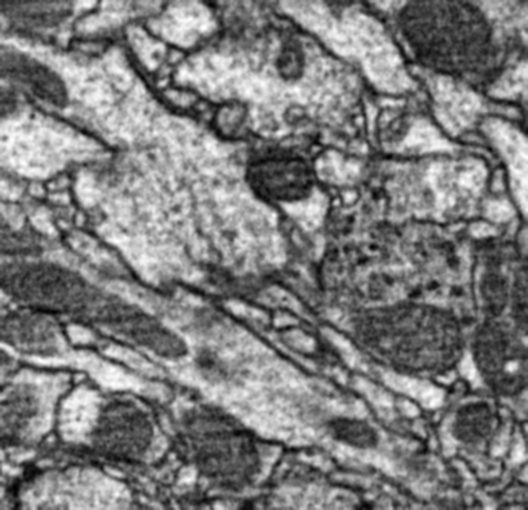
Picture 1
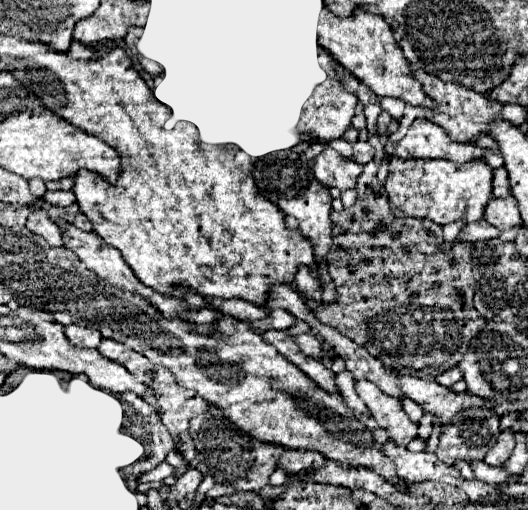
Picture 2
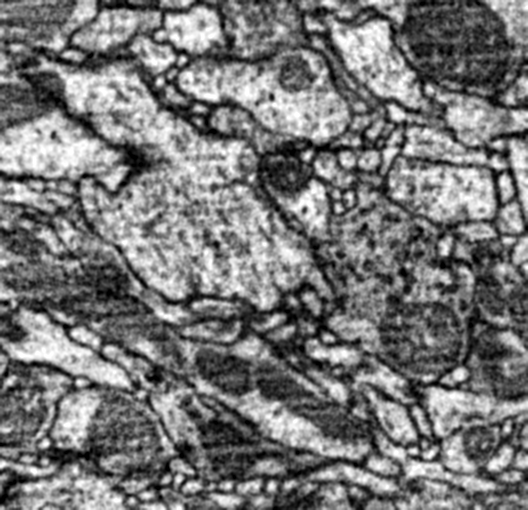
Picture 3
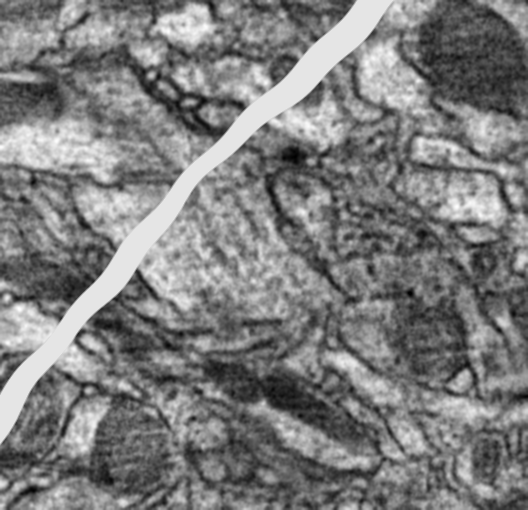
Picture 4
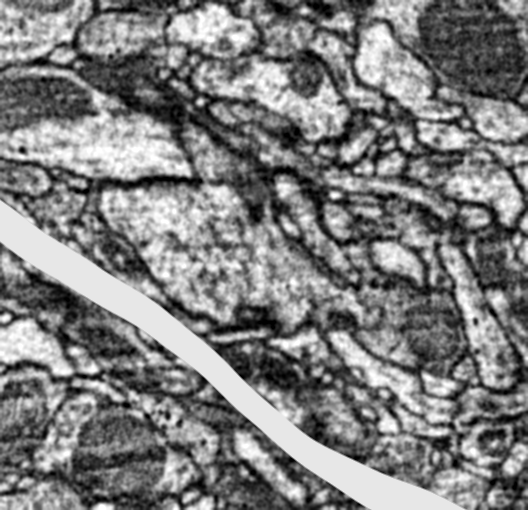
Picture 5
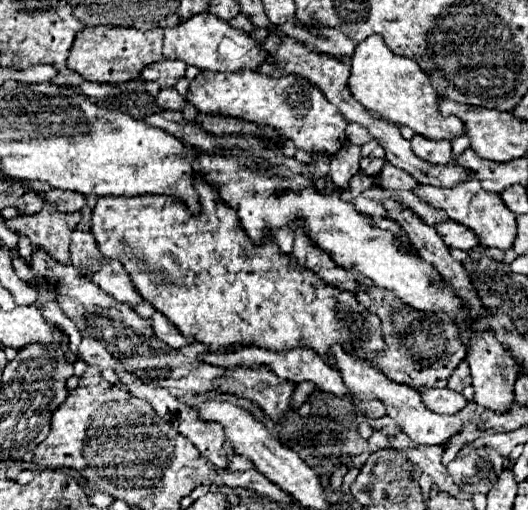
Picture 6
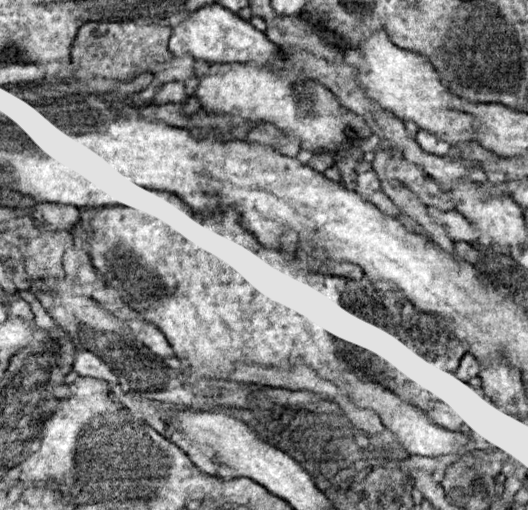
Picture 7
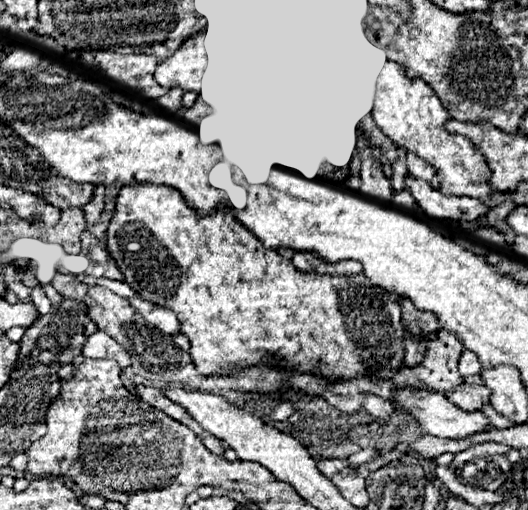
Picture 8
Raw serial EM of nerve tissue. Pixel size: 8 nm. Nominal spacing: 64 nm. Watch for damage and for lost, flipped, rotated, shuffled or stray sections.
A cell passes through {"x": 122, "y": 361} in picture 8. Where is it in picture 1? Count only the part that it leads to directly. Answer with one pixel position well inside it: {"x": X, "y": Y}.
{"x": 79, "y": 334}

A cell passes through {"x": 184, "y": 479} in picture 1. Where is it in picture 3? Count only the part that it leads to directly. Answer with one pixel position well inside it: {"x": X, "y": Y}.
{"x": 195, "y": 487}

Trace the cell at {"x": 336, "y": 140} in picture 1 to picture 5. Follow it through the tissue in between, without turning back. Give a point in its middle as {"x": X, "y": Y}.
{"x": 365, "y": 168}

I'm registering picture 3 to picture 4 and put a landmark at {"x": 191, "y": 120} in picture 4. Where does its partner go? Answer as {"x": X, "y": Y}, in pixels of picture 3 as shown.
{"x": 199, "y": 127}

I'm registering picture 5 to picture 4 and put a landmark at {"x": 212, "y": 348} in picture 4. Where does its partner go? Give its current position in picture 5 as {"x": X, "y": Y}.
{"x": 209, "y": 328}

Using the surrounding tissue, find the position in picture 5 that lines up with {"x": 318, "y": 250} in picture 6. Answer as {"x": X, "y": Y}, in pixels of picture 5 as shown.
{"x": 322, "y": 244}

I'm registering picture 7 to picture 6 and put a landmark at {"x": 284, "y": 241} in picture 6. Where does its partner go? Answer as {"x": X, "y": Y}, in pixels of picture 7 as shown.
{"x": 290, "y": 232}

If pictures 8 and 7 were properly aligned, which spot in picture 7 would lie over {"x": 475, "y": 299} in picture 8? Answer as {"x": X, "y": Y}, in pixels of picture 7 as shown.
{"x": 473, "y": 306}

